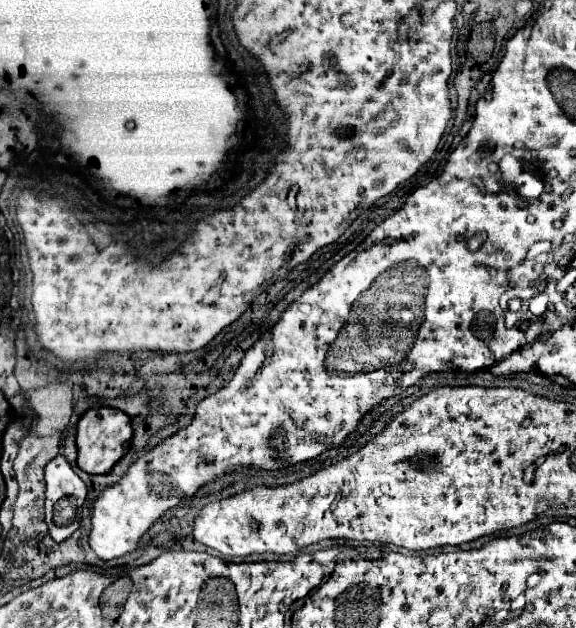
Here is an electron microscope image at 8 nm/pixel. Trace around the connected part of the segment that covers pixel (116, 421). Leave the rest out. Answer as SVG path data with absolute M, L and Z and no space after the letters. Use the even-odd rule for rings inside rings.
M90 408L82 414L76 426L78 468L88 474L106 474L128 452L132 440L132 426L128 414L114 408Z

